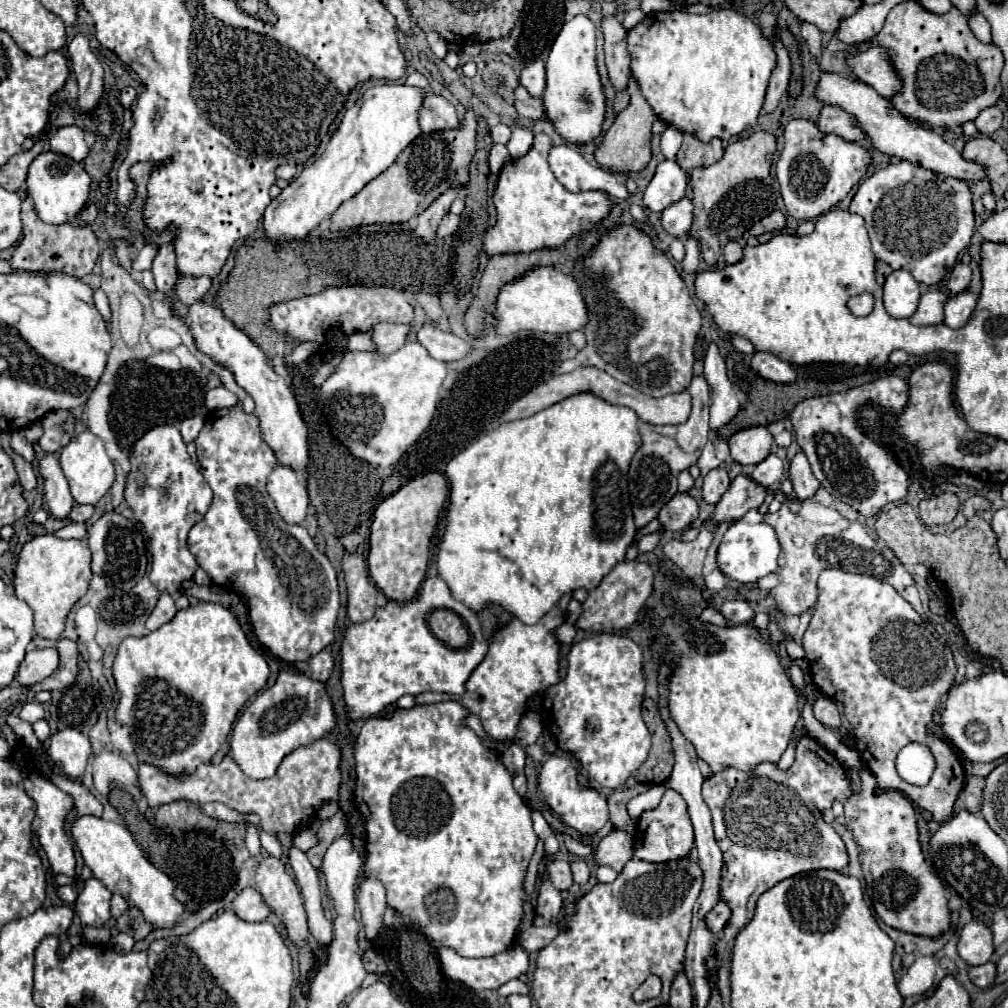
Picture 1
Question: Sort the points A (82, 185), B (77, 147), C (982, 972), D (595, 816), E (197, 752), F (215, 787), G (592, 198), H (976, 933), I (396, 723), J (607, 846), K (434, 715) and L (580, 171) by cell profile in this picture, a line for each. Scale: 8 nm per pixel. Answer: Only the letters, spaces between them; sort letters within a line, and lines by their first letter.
A
B
C
D
E
F
G
H
I K
J
L

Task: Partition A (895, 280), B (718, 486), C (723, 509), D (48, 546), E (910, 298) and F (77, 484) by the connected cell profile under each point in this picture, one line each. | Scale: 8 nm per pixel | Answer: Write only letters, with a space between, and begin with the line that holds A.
A E
B
C
D
F

